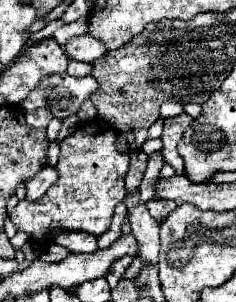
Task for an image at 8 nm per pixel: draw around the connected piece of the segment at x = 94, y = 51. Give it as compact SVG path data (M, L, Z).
M82 34L82 36L76 36L76 38L70 38L66 44L64 44L68 56L72 60L80 60L80 62L92 62L100 56L104 56L108 50L102 42L98 42L94 36L90 34Z

